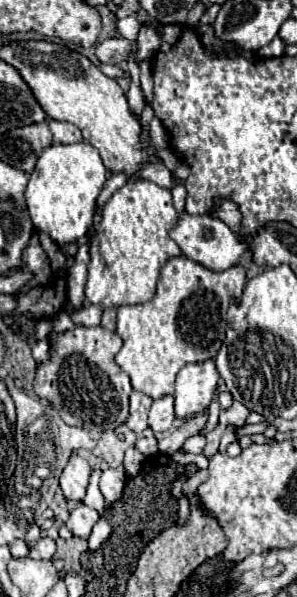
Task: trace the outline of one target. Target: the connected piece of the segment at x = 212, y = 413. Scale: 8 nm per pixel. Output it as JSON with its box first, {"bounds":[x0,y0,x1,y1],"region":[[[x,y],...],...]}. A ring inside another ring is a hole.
{"bounds":[201,390,219,436],"region":[[[219,390],[215,392],[215,400],[211,402],[211,406],[207,408],[207,426],[201,430],[203,436],[207,436],[207,432],[211,432],[215,426],[217,426],[217,418],[219,418],[219,404],[217,404],[217,394]]]}

